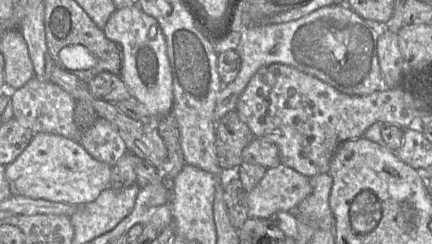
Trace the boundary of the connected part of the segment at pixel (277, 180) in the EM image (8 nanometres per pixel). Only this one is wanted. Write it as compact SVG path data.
M282 163L268 168L260 182L248 192L249 218L270 219L279 211L294 211L311 191L312 187L309 177Z

